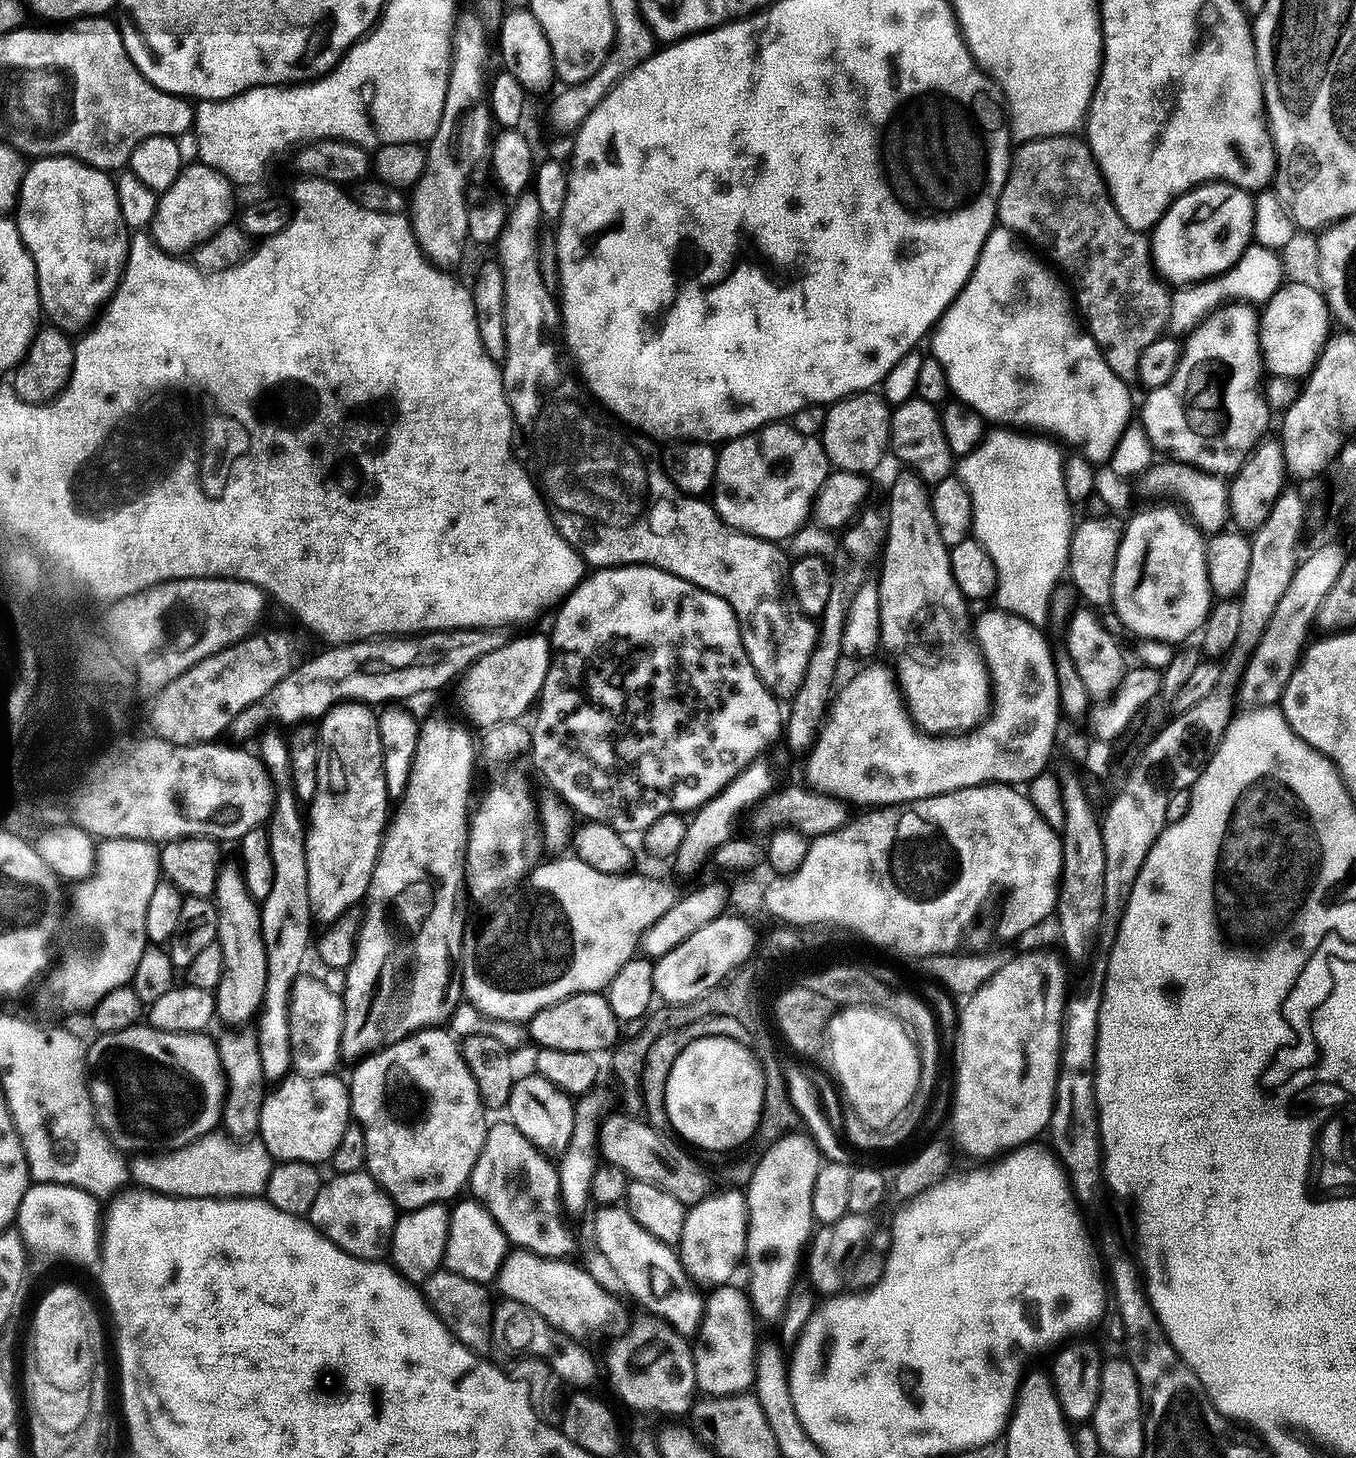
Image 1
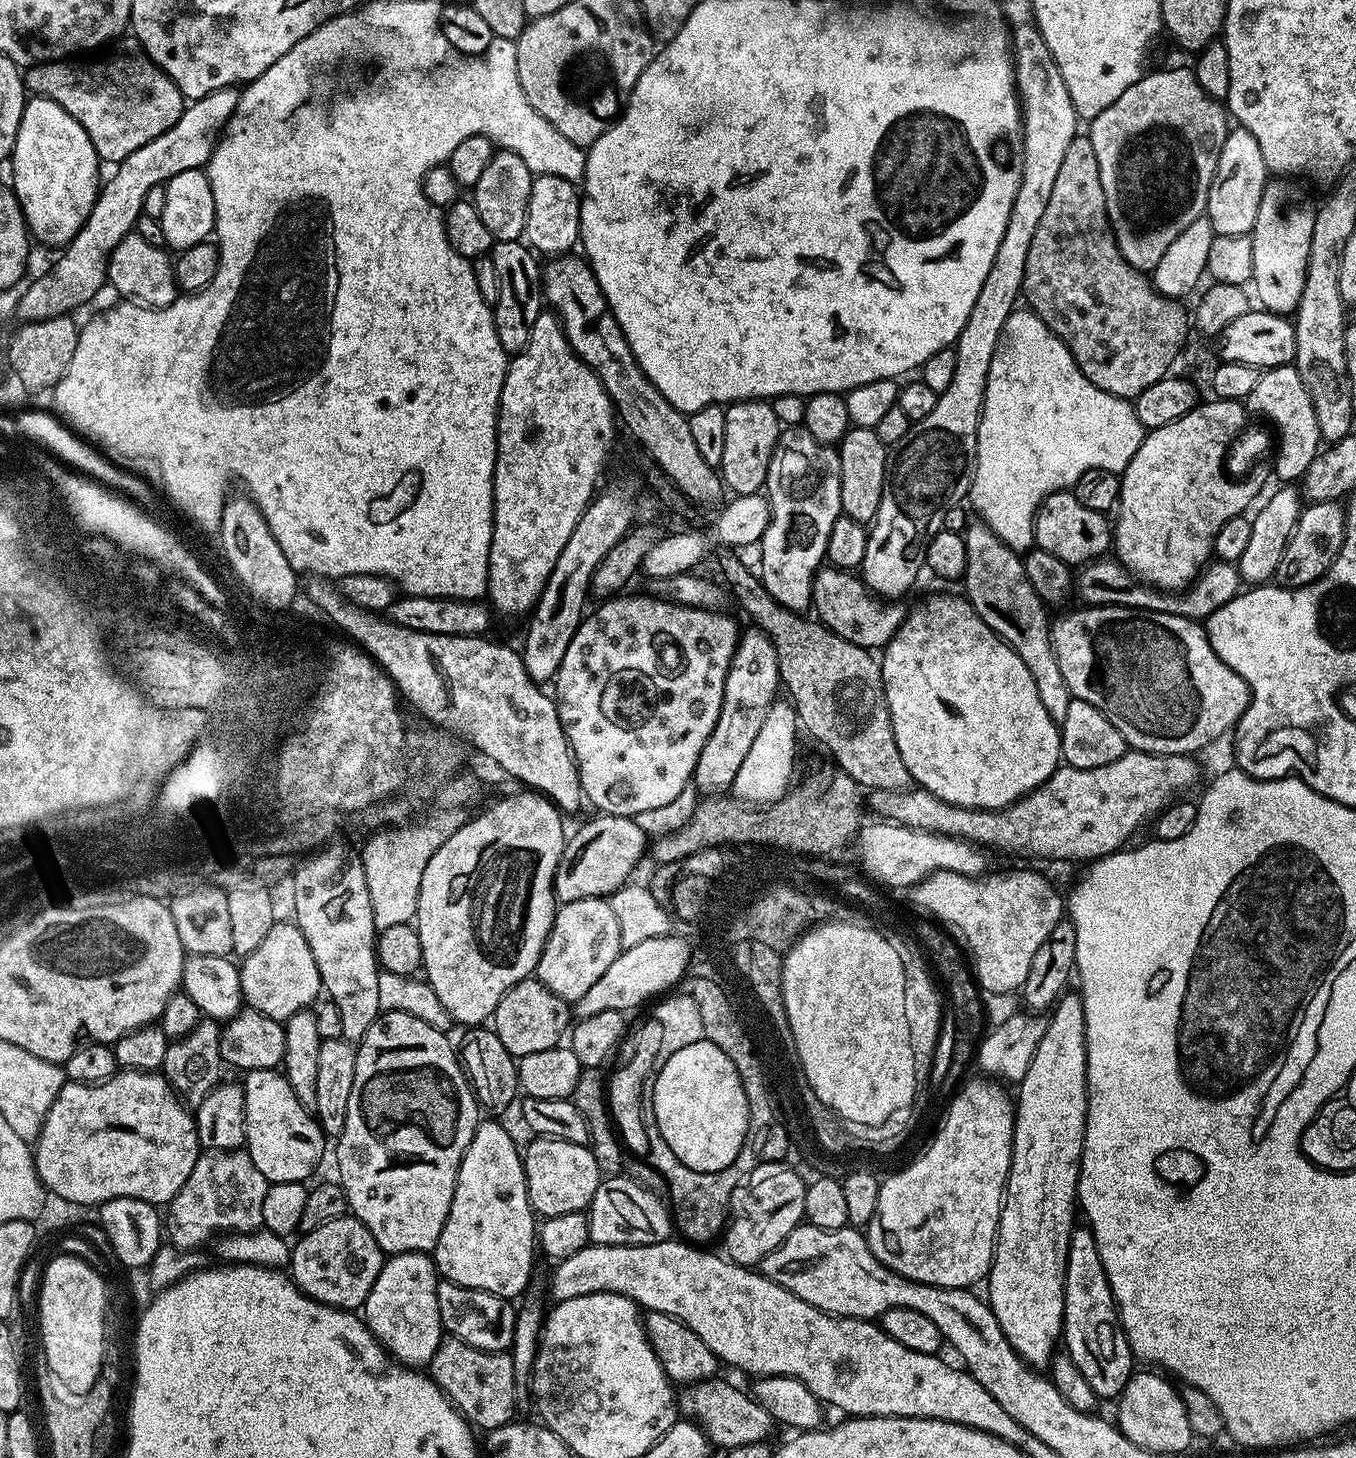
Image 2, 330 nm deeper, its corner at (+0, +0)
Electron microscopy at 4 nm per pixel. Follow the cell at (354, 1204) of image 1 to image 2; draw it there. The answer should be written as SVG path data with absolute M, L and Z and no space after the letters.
M351 1214L330 1218L330 1222L322 1222L322 1226L303 1233L299 1238L297 1244L291 1245L290 1275L293 1282L305 1294L323 1300L325 1304L349 1310L364 1305L382 1270L386 1253L362 1221Z

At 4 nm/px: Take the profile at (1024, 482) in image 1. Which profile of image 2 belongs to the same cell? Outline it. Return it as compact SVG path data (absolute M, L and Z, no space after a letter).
M1031 310L1014 311L1006 322L1000 347L996 349L996 354L990 362L990 370L988 371L986 394L984 395L984 405L980 411L980 425L976 439L976 469L972 472L970 489L970 501L972 500L973 508L971 508L971 511L973 513L976 511L980 515L977 517L986 526L990 526L990 530L994 530L994 534L998 534L998 538L1002 538L1002 542L1006 546L1010 546L1010 550L1021 554L1027 553L1033 547L1036 538L1036 511L1040 509L1041 502L1050 494L1071 489L1078 482L1078 478L1082 478L1082 474L1086 474L1086 470L1101 468L1107 472L1123 473L1125 466L1130 462L1130 458L1134 458L1138 446L1144 441L1145 435L1146 429L1136 417L1133 405L1122 399L1121 396L1106 394L1106 390L1090 383L1082 374L1082 370L1078 370L1070 350L1049 330L1046 322L1042 322L1042 318L1038 318L1035 312Z

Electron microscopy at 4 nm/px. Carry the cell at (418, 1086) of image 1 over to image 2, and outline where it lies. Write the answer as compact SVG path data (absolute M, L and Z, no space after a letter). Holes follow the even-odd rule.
M387 1012L376 1017L376 1021L370 1026L370 1030L366 1030L366 1034L358 1041L359 1048L354 1066L354 1090L350 1090L350 1106L349 1113L358 1115L364 1119L364 1128L372 1135L372 1140L360 1140L356 1144L356 1148L360 1152L364 1152L365 1160L359 1164L356 1160L344 1160L340 1164L340 1176L338 1182L344 1187L344 1193L348 1199L348 1206L351 1215L359 1218L366 1226L366 1230L370 1230L370 1234L374 1234L374 1238L378 1242L378 1246L386 1254L395 1254L398 1252L427 1252L431 1253L435 1249L438 1238L442 1234L442 1226L446 1222L446 1218L450 1214L450 1202L454 1198L454 1190L456 1189L456 1179L458 1178L458 1170L462 1158L466 1154L466 1150L470 1146L470 1142L476 1133L476 1126L482 1119L481 1109L476 1102L476 1093L472 1091L472 1086L468 1082L468 1077L464 1075L463 1067L458 1059L457 1049L452 1048L452 1044L448 1041L449 1037L445 1033L439 1032L434 1026L427 1025L426 1022L419 1021L418 1018L411 1017L410 1014L400 1012ZM372 1048L420 1048L417 1052L408 1052L405 1056L397 1058L393 1064L388 1064L388 1060L384 1056L375 1056Z

